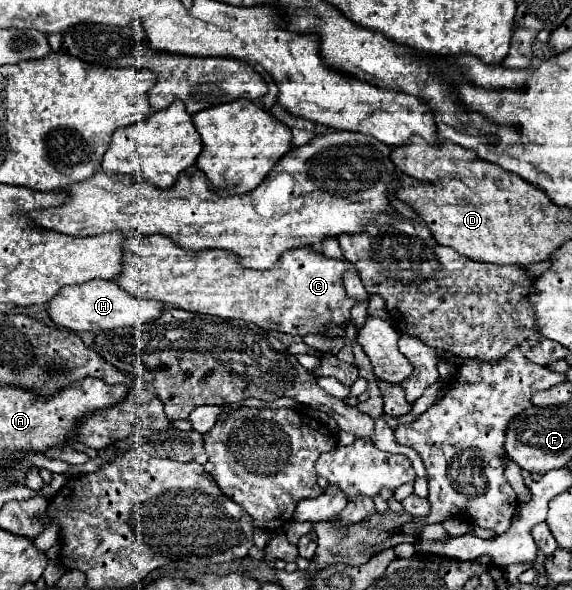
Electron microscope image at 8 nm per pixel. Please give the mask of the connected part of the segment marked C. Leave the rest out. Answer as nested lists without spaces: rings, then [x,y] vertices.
[[[151,235],[131,237],[125,243],[123,273],[115,281],[135,297],[157,299],[165,305],[223,319],[243,319],[263,331],[323,335],[327,325],[345,325],[351,319],[349,311],[357,299],[349,297],[343,287],[343,275],[349,269],[353,269],[353,263],[347,259],[331,259],[303,247],[299,251],[287,251],[279,259],[279,267],[255,271],[243,267],[233,251],[189,251],[167,235]]]

